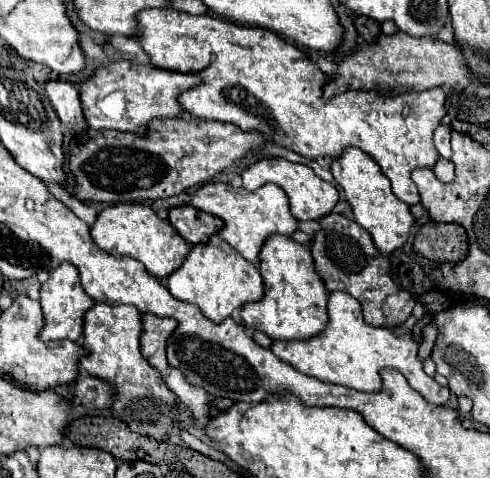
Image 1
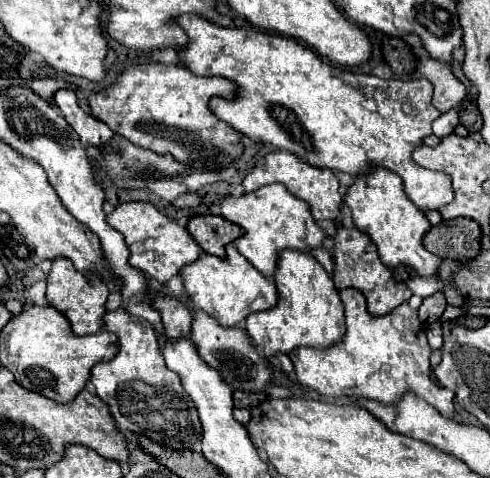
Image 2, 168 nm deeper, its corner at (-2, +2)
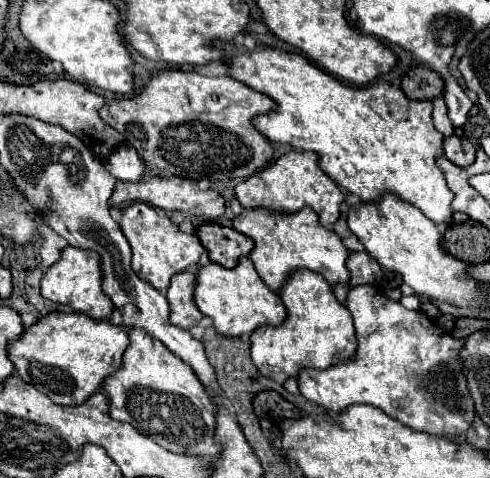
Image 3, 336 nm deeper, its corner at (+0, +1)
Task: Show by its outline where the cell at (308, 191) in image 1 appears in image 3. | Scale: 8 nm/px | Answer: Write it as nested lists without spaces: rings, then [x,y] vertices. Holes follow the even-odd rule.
[[[288,152],[288,154],[280,156],[278,160],[270,162],[264,170],[258,170],[256,174],[252,174],[244,182],[240,182],[236,186],[236,198],[244,208],[268,208],[270,212],[284,212],[284,214],[292,214],[304,206],[310,206],[320,216],[320,222],[328,228],[340,218],[340,204],[344,200],[344,194],[340,192],[336,182],[330,176],[326,176],[324,170],[320,170],[318,156],[314,152]]]

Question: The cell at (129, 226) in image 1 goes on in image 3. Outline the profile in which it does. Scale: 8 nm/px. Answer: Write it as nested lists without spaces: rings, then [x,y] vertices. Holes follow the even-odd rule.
[[[144,202],[130,204],[122,214],[120,226],[132,248],[132,270],[156,290],[164,292],[174,274],[198,264],[200,256],[204,254],[204,246],[196,234],[182,232],[164,212],[158,212]]]

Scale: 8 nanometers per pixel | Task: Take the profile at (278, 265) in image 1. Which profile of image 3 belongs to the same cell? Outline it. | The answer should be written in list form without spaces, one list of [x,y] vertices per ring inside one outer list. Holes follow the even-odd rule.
[[[298,270],[290,276],[290,280],[284,284],[282,292],[280,292],[286,310],[288,310],[288,318],[280,324],[280,326],[260,326],[252,332],[250,336],[250,358],[254,362],[254,366],[260,370],[260,374],[264,374],[266,378],[272,378],[278,384],[284,384],[288,378],[298,378],[298,372],[304,368],[330,368],[338,362],[346,362],[348,358],[356,356],[356,334],[354,334],[354,324],[352,324],[352,314],[348,312],[346,306],[342,306],[332,288],[328,286],[328,282],[324,280],[322,274],[318,272],[310,272],[310,270]]]

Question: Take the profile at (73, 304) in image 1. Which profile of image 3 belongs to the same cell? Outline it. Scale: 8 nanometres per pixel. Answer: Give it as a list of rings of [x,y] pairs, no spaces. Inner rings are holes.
[[[66,246],[62,250],[62,256],[56,264],[52,264],[46,274],[40,280],[42,284],[42,296],[56,302],[56,304],[66,304],[94,320],[108,320],[114,306],[112,300],[102,292],[102,268],[100,268],[100,254],[92,250],[82,250],[82,248],[72,248]]]

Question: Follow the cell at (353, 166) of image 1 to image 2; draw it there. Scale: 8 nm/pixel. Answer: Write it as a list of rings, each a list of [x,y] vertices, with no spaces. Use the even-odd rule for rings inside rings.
[[[372,165],[370,173],[362,173],[362,175],[356,177],[356,183],[348,189],[344,201],[352,209],[354,225],[360,231],[370,235],[370,239],[376,245],[384,265],[388,265],[388,267],[410,265],[410,267],[414,267],[418,271],[420,277],[436,275],[438,265],[440,265],[442,259],[428,253],[424,249],[424,245],[422,245],[422,237],[430,229],[430,221],[406,197],[402,179],[396,173],[388,171],[386,167]]]

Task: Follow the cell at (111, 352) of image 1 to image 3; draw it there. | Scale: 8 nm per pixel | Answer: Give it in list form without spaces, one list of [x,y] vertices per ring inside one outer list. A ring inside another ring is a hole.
[[[140,328],[130,330],[130,346],[124,352],[124,366],[104,380],[104,392],[110,400],[110,416],[128,422],[162,448],[176,454],[200,454],[216,460],[220,444],[214,438],[216,412],[214,402],[196,378],[192,366],[176,358],[162,342]]]

